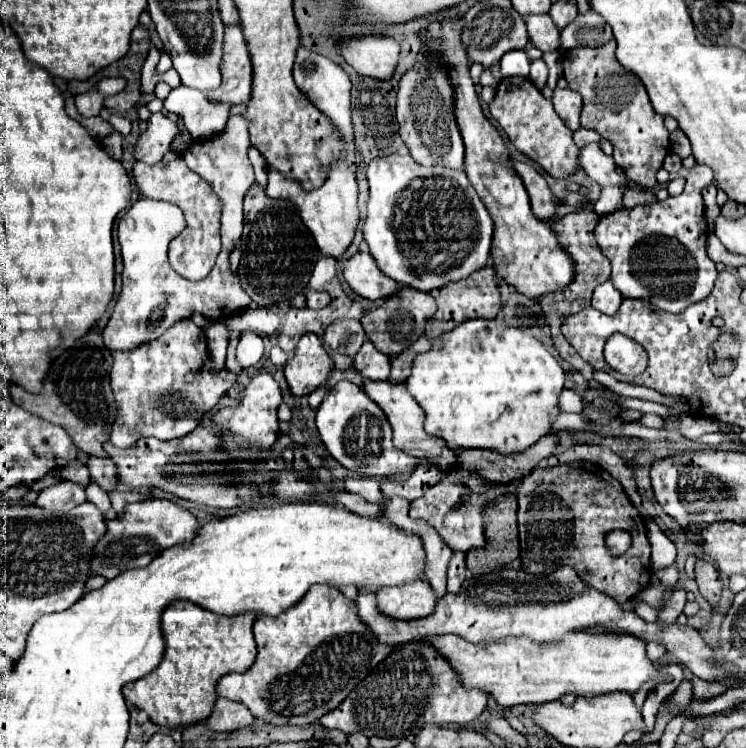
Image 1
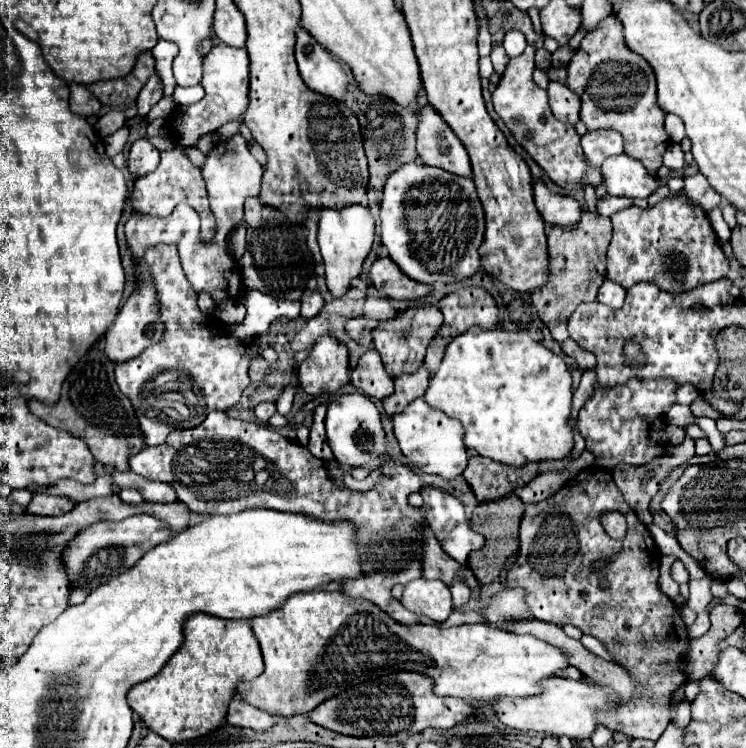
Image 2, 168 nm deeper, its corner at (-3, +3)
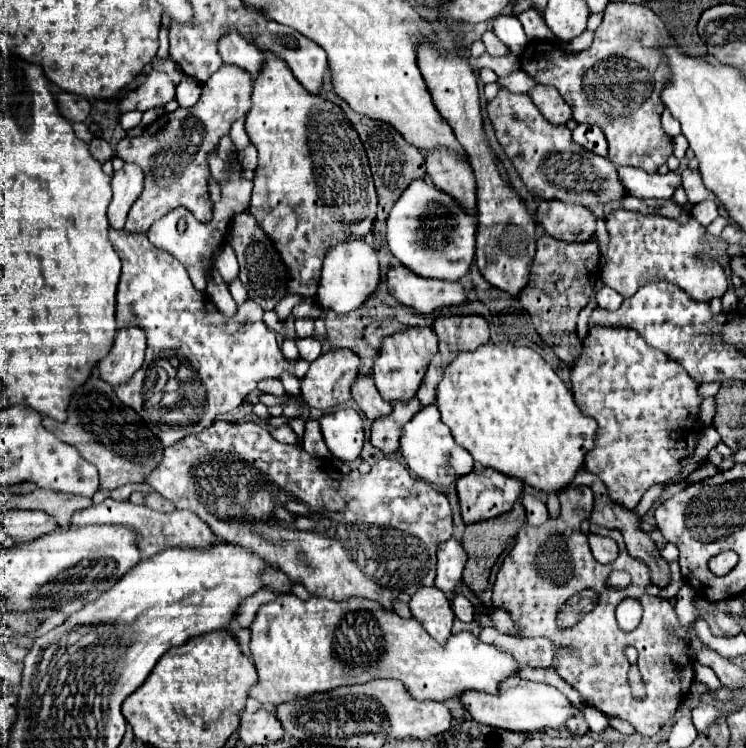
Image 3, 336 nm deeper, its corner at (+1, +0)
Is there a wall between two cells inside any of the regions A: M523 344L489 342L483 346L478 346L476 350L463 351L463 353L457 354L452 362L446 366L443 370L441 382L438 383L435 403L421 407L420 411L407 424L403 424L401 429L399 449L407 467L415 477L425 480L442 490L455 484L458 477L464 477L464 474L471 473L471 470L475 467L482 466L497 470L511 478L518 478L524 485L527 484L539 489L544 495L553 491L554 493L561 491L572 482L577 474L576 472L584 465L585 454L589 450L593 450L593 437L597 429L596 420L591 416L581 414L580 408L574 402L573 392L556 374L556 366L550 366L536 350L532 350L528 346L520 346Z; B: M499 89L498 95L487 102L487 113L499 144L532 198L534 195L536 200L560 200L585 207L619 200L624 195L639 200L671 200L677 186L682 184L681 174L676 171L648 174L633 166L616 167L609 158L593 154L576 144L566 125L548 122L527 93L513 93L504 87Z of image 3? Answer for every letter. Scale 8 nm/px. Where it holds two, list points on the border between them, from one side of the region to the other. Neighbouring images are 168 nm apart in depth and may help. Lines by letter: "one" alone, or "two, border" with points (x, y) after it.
A: two, border (435, 403), (440, 418), (450, 430), (452, 437), (470, 454), (475, 466)
B: two, border (617, 167), (616, 175), (626, 194)

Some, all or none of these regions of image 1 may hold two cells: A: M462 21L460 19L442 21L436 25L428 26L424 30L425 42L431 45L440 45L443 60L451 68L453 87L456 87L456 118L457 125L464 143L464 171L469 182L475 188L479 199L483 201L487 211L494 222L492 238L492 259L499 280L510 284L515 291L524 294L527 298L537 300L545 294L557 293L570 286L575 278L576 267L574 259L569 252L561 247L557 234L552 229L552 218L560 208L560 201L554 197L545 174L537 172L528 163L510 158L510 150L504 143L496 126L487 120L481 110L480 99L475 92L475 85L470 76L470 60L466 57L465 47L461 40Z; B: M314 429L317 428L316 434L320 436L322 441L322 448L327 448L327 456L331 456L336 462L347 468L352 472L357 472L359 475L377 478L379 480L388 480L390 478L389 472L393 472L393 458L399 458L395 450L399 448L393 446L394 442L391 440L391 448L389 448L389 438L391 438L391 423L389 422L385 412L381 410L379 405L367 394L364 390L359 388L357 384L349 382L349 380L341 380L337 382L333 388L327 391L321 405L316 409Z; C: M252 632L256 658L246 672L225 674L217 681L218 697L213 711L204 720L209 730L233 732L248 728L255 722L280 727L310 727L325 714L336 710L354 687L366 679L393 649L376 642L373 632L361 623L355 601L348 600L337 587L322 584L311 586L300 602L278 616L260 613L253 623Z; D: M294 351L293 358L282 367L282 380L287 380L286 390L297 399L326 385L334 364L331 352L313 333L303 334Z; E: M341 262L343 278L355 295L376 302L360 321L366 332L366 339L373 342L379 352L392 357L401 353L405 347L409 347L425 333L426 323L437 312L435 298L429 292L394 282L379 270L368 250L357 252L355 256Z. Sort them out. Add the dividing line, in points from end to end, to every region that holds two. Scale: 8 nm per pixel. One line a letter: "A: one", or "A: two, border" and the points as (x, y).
A: two, border (510, 158), (509, 161), (512, 168), (522, 182), (529, 198), (532, 213), (550, 222)
B: one
C: two, border (218, 697), (226, 697), (240, 702), (256, 721)
D: one
E: two, border (402, 287), (388, 295), (375, 301)

